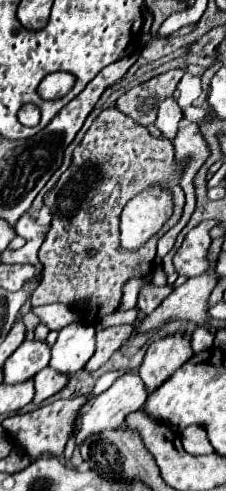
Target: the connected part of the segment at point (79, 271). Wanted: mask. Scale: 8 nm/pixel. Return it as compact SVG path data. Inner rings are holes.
M116 108L104 110L74 150L72 166L44 196L44 204L52 212L52 222L38 252L44 278L30 298L32 308L62 302L82 316L82 324L100 324L104 316L116 312L124 280L150 272L156 256L156 242L182 216L184 196L176 180L178 170L174 148L168 140L150 136L144 126L134 124L130 116L124 116ZM154 184L162 184L164 190L168 188L174 200L174 212L162 230L138 248L138 252L122 252L122 248L118 248L120 212L136 194ZM88 250L94 250L94 256L88 256Z

